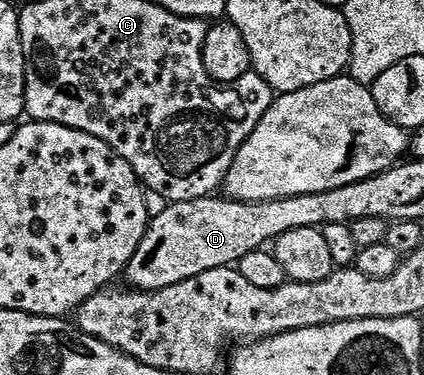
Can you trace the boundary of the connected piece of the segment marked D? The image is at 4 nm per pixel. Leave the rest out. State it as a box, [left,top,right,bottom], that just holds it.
[124,183,366,291]

